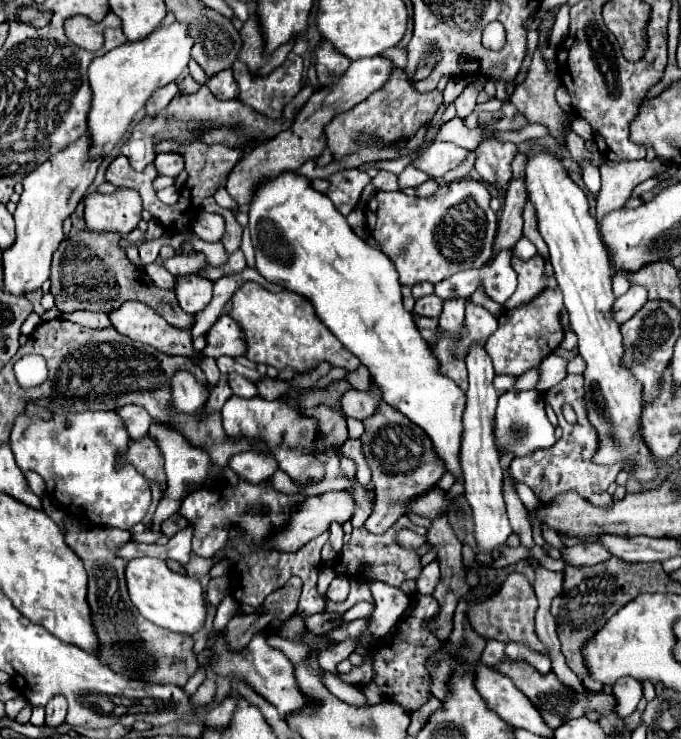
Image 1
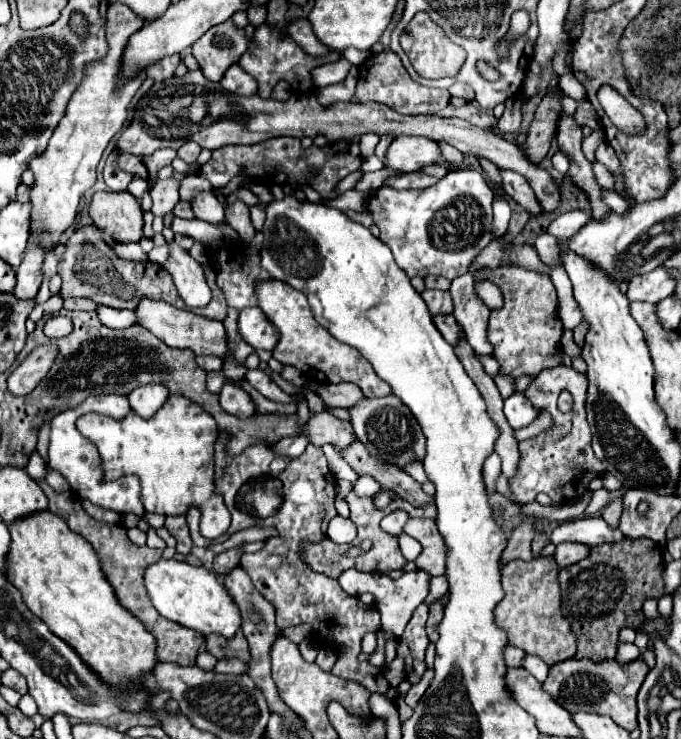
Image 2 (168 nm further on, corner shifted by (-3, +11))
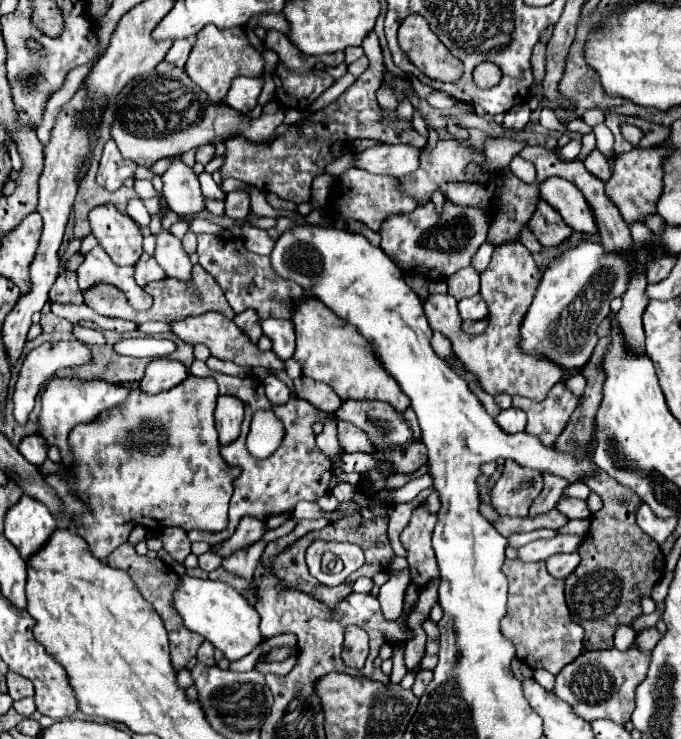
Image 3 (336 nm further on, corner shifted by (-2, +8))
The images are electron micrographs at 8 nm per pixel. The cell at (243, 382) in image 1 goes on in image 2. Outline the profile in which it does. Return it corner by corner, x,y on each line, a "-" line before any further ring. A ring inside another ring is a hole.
261,369
247,371
245,379
247,379
263,397
267,397
267,399
271,399
271,401
277,401
277,403
291,403
291,401
293,401
291,395
283,393
283,391
277,387
277,383
275,383
265,371
261,371

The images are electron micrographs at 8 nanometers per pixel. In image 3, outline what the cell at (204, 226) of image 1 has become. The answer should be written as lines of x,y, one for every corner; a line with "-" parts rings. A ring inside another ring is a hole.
174,162
162,174
162,182
164,182
162,194
168,202
168,208
174,210
176,214
180,214
182,218
200,214
206,210
206,204
204,204
206,198
200,190
198,176
186,164

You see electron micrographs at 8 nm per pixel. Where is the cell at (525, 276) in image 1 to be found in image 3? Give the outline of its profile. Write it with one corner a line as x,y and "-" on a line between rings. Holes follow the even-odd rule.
470,266
470,268
462,268
462,272
456,272
454,276
450,276
448,280
448,294
454,296
456,300
462,300
466,296
474,296
478,294
480,288
480,280
478,272

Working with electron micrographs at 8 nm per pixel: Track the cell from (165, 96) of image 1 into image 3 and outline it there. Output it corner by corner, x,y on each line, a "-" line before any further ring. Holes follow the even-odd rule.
178,40
178,42
174,42
172,48
166,52
164,60
176,64
178,68
182,68
182,66
186,64
186,60
188,60
190,50
192,50
192,42
190,42
190,40

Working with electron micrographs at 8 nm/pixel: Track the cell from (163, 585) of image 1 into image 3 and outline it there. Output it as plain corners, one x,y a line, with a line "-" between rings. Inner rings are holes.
188,574
178,576
180,582
172,594
172,604
176,612
180,614
184,626
192,632
198,632
204,636
208,642
212,642
218,650
224,652
228,660
240,660
242,656
250,654
256,644
260,644
264,638
258,630
260,616
250,606
238,590
224,582
214,582
214,580
202,580
202,578
192,578

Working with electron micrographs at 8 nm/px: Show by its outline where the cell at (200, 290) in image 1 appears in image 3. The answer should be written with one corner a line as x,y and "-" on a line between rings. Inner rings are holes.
162,230
158,234
154,258
164,268
168,278
176,278
176,280
182,280
182,282
192,280
190,256
184,252
180,240
174,234
170,234
166,230

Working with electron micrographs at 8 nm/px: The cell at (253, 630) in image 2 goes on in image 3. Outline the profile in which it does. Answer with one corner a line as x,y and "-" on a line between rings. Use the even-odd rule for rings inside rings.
258,540
250,548
238,550
232,556
224,558
222,560
222,566
228,572
232,572
232,574
236,574
236,576
240,576
240,578
244,578
244,580
250,582
252,580
252,574
254,574
254,568
256,568
256,564
258,564
260,554
262,554
264,548
266,548
266,542
264,540

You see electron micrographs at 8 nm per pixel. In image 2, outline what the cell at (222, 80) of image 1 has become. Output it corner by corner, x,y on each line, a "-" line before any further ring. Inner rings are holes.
231,65
227,69
221,85
229,93
239,93
239,95
245,95
245,97
257,93
257,81
249,73
245,73
239,65

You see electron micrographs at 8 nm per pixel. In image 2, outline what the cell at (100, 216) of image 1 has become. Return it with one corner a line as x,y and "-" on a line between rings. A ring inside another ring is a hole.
127,191
95,193
89,205
89,217
97,229
111,235
117,243
137,243
143,237
141,205

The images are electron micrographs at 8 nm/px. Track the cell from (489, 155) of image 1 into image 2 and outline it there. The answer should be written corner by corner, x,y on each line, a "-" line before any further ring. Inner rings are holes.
501,169
501,177
503,177
503,189
513,201
517,201
531,217
543,215
543,209
535,197
535,191
531,189
531,185
527,183
527,179
523,175

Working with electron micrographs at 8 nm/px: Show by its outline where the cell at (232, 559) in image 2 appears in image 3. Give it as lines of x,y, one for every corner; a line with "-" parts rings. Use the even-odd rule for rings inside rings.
246,516
246,518
240,520
240,524
238,524
234,536
232,536
230,540
222,542
222,544
212,546
212,552
218,554
218,556
222,556
222,558
226,558
226,556
234,554
236,550
248,548
250,544
258,542
258,540
262,538
262,534
264,534
264,522

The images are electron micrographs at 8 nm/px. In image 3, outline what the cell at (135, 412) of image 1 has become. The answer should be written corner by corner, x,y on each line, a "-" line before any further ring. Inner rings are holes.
156,358
148,364
146,374
140,382
140,390
144,394
160,394
174,388
184,378
186,378
186,368
180,362

